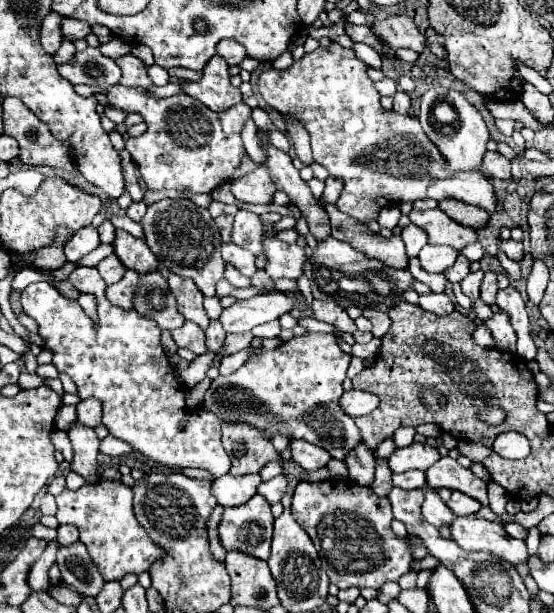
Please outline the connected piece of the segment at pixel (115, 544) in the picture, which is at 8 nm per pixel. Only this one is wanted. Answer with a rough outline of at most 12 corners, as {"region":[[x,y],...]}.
{"region":[[96,482],[56,496],[104,580],[146,572],[162,552],[132,490]]}

